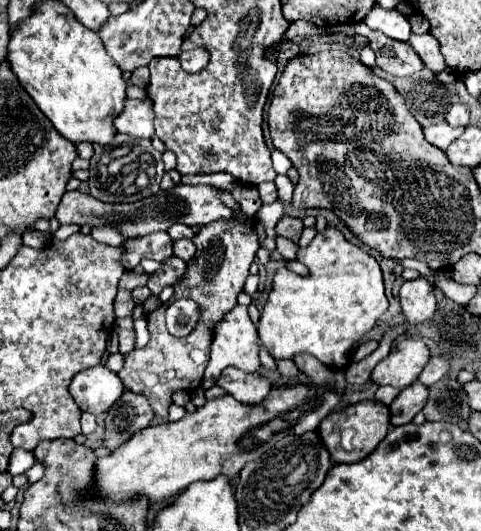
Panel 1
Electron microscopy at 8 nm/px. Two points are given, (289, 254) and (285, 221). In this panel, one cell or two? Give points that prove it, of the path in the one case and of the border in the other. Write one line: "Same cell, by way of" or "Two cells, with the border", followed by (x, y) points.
Two cells, with the border (278, 236), (283, 236), (284, 238), (288, 238), (288, 240), (292, 240), (292, 242), (298, 243)

